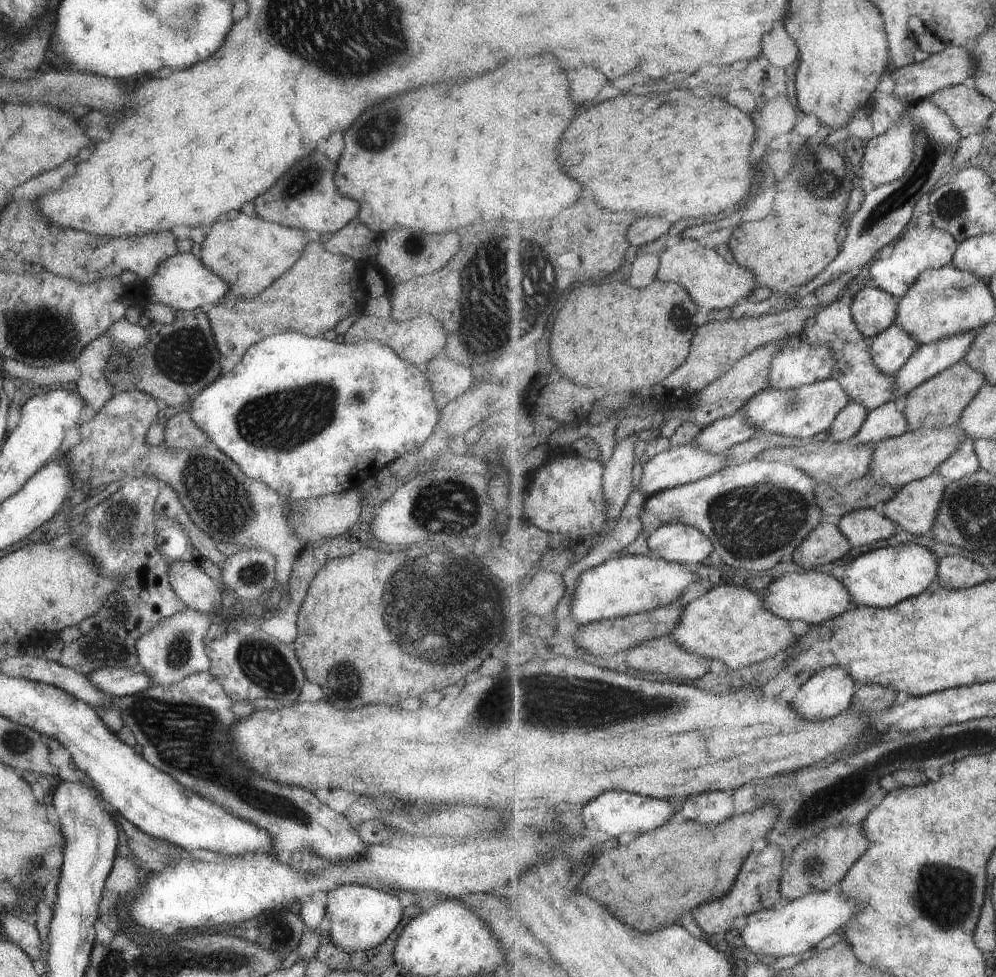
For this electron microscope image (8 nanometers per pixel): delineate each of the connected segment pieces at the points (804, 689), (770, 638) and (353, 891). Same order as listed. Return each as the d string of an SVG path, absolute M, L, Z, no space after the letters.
M829 667L805 681L791 704L806 721L828 721L849 710L857 690L843 667Z
M721 584L707 591L702 597L687 603L678 626L671 636L681 648L693 655L721 660L728 670L742 669L753 662L761 662L787 652L799 644L791 624L763 606L761 594L748 588Z
M355 883L339 885L327 892L325 916L329 920L329 938L338 949L352 953L373 948L387 939L402 913L397 895L390 895L381 888Z

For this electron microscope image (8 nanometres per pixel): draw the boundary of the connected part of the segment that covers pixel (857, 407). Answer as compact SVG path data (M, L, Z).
M851 402L837 416L835 423L829 431L830 439L835 442L853 440L865 425L869 413L870 411L863 404Z

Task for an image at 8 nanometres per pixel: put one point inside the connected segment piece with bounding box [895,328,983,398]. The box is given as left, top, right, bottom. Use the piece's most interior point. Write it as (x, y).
(930, 360)

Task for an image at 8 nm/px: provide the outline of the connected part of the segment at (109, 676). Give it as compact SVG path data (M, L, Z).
M103 667L92 670L85 676L90 684L96 686L102 693L119 698L132 695L154 684L152 679L138 667L133 670L119 667Z

